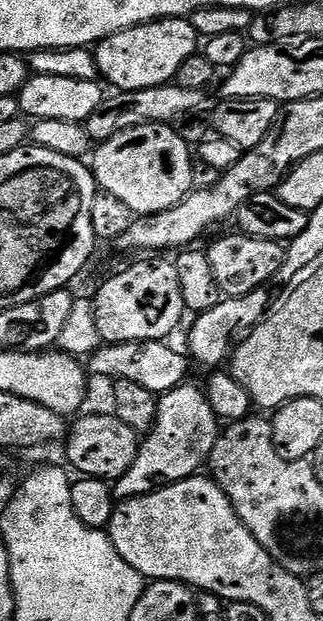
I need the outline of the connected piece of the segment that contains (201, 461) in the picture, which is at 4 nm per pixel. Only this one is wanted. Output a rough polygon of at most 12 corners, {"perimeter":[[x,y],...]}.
{"perimeter":[[192,384],[160,395],[114,499],[182,482],[209,461],[219,419]]}

